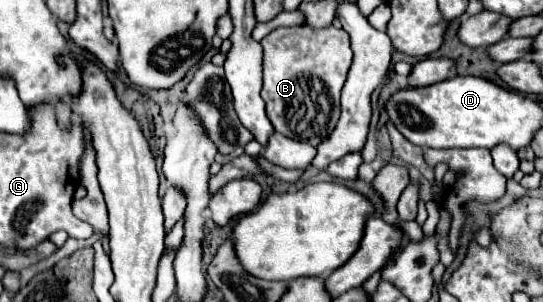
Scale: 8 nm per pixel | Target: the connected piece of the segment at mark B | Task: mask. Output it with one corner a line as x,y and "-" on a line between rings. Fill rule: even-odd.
296,25
296,27
278,27
270,31
262,41
264,49
264,87
262,87
262,99
266,103
268,119
290,119
290,137
298,139
302,137
304,127
304,141
320,143
324,135
330,135
338,123
340,117
340,91
346,81
348,69
352,65
352,49
350,49
350,37
344,29
336,27
322,27
314,29
308,25

